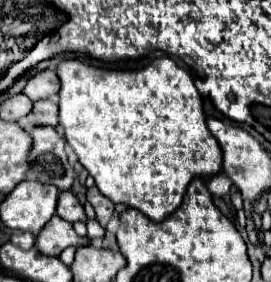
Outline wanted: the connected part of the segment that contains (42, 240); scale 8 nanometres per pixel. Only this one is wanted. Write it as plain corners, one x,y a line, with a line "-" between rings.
55,215
37,235
37,249
45,255
59,257
59,253
71,245
81,247
81,245
89,245
89,241
85,237
79,237
73,225
63,221
59,215

